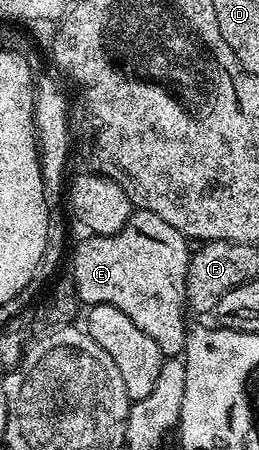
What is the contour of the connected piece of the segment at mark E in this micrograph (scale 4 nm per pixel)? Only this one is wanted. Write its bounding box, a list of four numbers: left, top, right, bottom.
[71,210,192,358]

